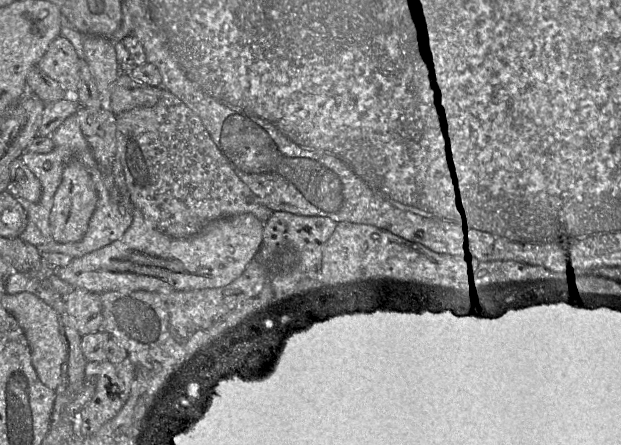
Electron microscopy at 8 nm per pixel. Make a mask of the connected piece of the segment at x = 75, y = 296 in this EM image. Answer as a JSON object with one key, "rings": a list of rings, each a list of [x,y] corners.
{"rings":[[[75,288],[64,300],[66,311],[81,337],[102,329],[104,318],[100,294]]]}

